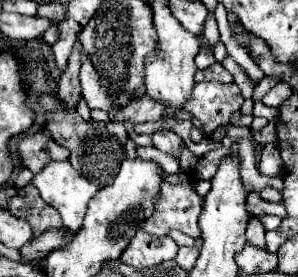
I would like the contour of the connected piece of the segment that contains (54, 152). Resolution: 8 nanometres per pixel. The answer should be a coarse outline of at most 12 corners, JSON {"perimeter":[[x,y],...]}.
{"perimeter":[[47,132],[19,142],[19,156],[33,172],[67,160],[67,148]]}

